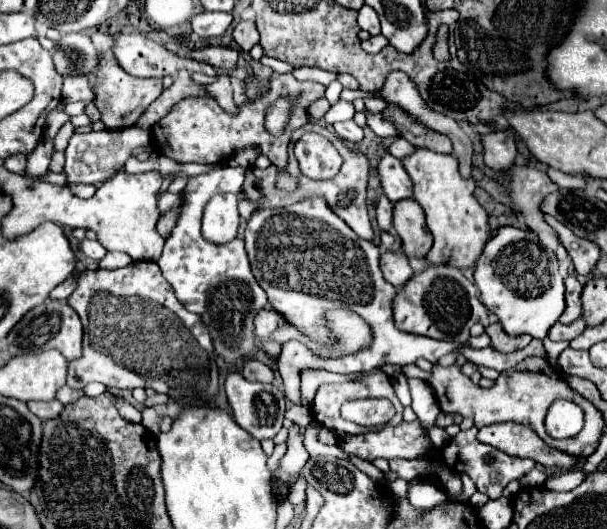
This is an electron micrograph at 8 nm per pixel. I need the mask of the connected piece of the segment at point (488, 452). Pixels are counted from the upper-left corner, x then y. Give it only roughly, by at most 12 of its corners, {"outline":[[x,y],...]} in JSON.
{"outline":[[460,431],[438,453],[488,499],[536,467]]}

